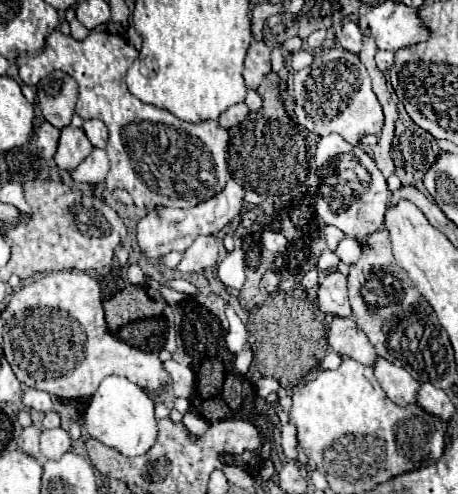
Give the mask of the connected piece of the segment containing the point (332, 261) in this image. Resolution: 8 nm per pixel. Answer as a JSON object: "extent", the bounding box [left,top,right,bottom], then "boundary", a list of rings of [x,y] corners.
{"extent":[317,252,340,270],"boundary":[[[325,252],[319,257],[317,268],[320,270],[329,270],[333,267],[336,267],[339,260],[340,259],[334,252]]]}

